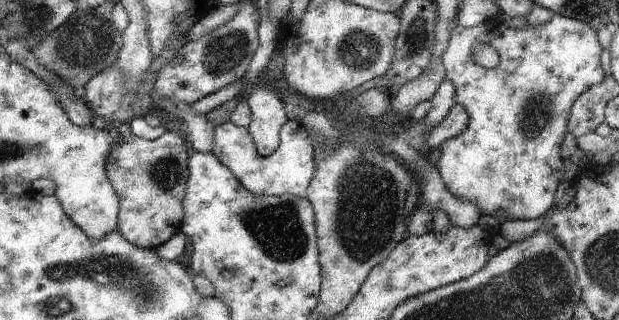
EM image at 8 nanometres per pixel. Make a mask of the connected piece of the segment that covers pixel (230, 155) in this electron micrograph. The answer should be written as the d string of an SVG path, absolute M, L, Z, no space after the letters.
M288 120L280 131L280 145L268 156L263 156L256 150L255 142L247 128L236 126L233 122L226 122L214 127L214 146L212 154L237 178L237 181L254 196L282 196L289 194L304 197L306 189L312 183L315 173L314 147L310 142L310 135L299 121Z

